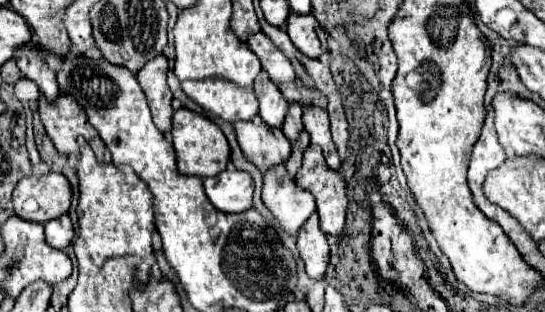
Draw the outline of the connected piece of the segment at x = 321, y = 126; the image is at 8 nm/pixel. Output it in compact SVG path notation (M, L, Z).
M306 106L304 108L304 114L302 114L302 120L304 120L306 132L310 134L310 144L316 144L316 146L322 148L322 154L326 158L326 164L332 170L340 170L342 162L338 158L336 146L334 146L332 136L330 136L328 112L326 110L320 110L320 108L314 108L314 106Z

